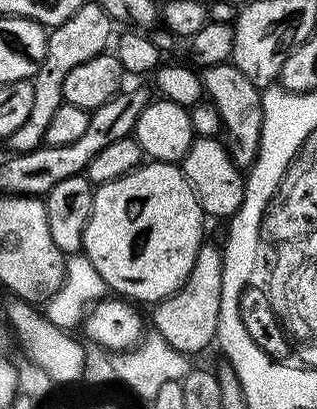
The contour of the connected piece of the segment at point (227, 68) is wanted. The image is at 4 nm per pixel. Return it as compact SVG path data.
M232 62L202 68L200 77L203 93L218 112L218 117L222 123L220 136L232 158L232 162L237 168L249 170L258 156L258 143L262 137L262 92L252 82L248 82L248 78L244 78L244 74L240 74L240 70Z

